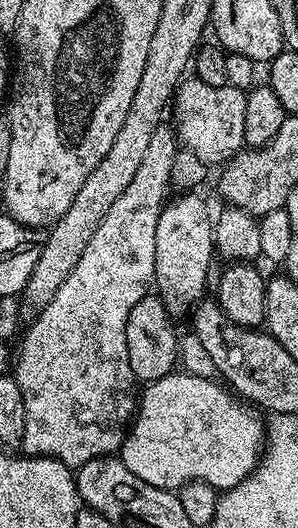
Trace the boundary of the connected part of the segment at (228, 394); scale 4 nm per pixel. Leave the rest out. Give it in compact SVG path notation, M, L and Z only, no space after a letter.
M184 372L162 373L156 382L148 383L140 395L131 429L119 451L121 463L135 472L139 480L160 490L177 492L186 482L206 482L218 492L230 490L257 469L265 449L267 428L255 413L250 405L220 381Z

